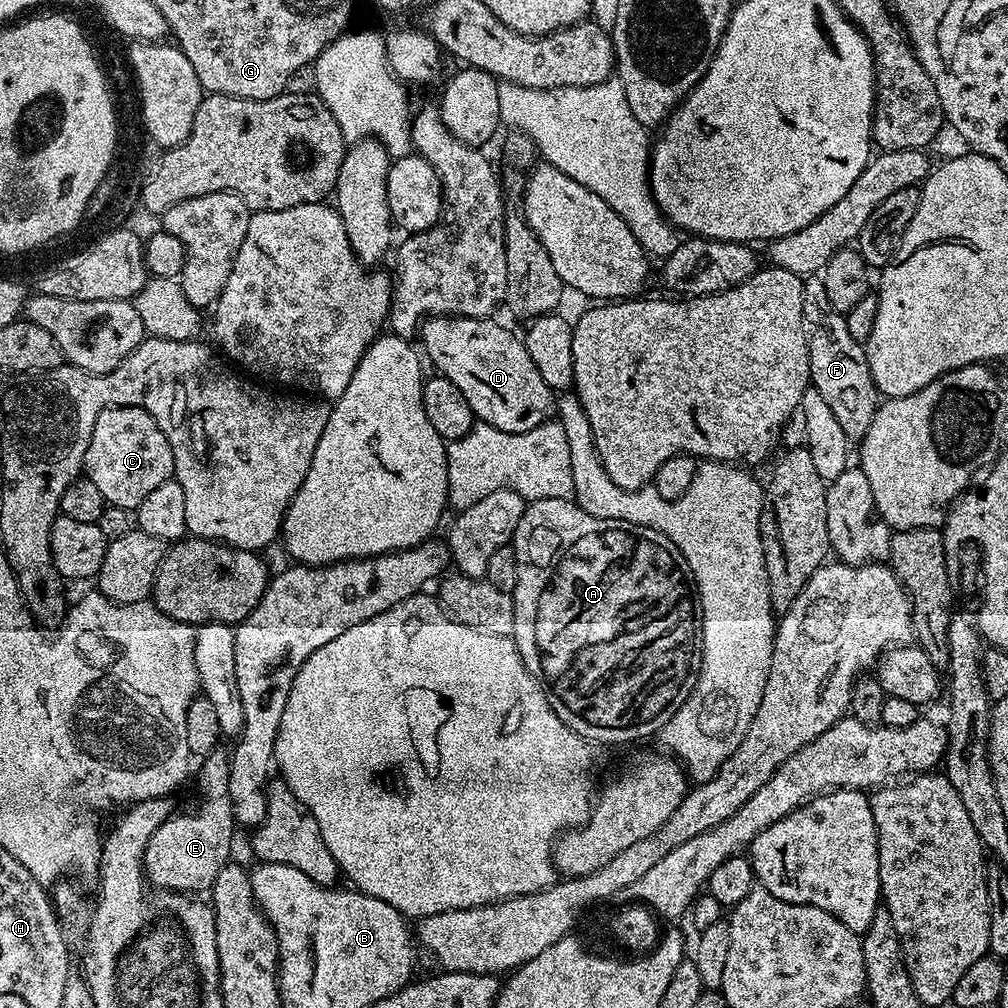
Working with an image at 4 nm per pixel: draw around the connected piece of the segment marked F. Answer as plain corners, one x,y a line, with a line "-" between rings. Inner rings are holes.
819,275
807,277
802,286
802,322
804,333
808,339
808,353
810,354
810,384
815,387
826,400
839,425
845,430
849,441
859,442
864,439
866,430
870,426
872,416
878,407
878,393
876,383
870,374
870,362
865,345
855,340
846,330
845,313
836,312
830,306
830,298
826,298
826,286

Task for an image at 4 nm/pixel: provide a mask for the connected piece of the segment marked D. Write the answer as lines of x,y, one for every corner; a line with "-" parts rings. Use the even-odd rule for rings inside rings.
430,316
420,326
419,340
427,363
429,360
439,375
458,386
477,421
502,431
522,432
553,415
557,397
552,388
542,382
523,339
503,328
496,318

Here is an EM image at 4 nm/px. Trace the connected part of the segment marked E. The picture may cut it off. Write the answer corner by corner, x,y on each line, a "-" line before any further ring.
223,747
215,748
199,761
200,773
196,776
196,788
201,792
200,801
193,812
169,816
154,834
144,851
144,872
147,881
158,890
183,891
198,894
209,891
222,866
231,861
232,835
238,825
230,806
229,753

